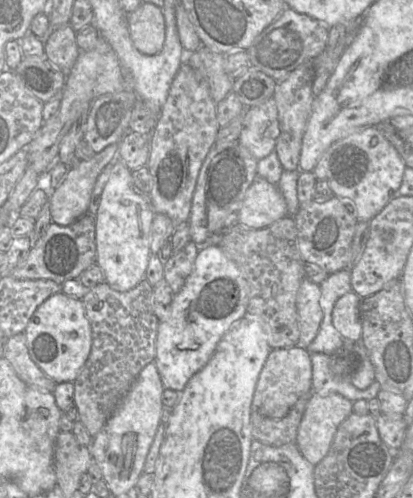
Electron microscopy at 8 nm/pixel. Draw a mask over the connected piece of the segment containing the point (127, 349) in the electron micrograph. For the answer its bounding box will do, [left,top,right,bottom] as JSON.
[74,279,160,437]

